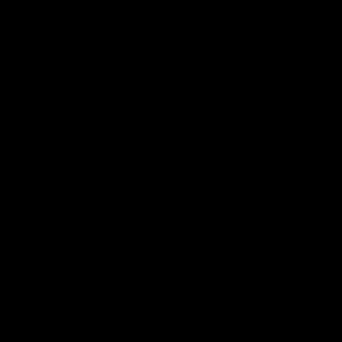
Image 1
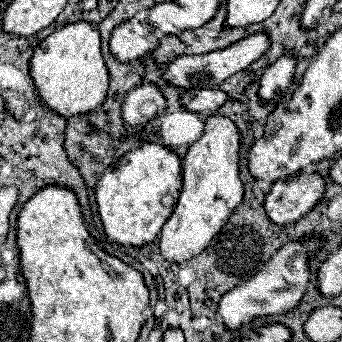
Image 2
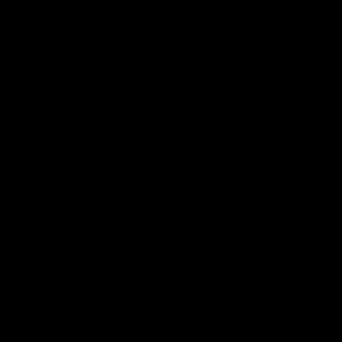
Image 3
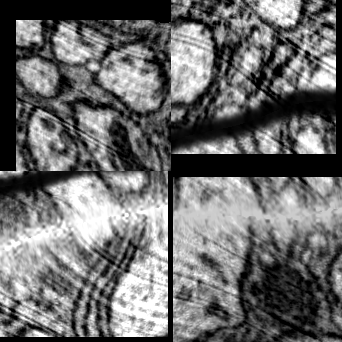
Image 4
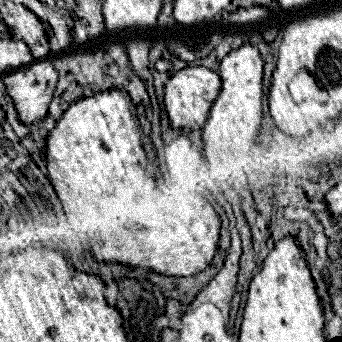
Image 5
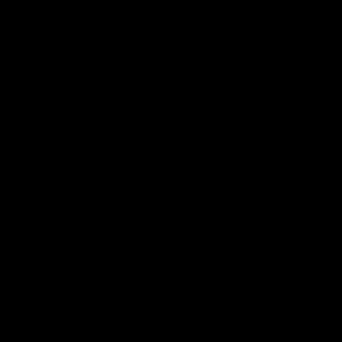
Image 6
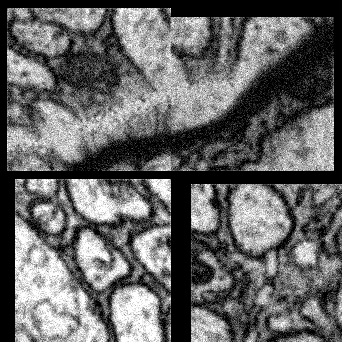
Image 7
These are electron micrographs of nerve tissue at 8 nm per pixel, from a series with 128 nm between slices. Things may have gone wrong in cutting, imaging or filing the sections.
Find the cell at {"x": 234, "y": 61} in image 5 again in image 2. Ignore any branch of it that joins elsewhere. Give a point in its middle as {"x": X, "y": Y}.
{"x": 211, "y": 189}

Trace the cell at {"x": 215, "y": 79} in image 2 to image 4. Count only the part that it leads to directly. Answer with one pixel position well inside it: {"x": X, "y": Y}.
{"x": 37, "y": 76}

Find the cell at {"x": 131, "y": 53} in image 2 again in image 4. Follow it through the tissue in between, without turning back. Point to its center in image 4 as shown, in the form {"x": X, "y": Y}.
{"x": 126, "y": 71}

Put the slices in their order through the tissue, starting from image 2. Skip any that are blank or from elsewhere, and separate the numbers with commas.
2, 7, 4, 5

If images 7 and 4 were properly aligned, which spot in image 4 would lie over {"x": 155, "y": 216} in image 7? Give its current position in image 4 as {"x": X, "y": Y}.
{"x": 110, "y": 109}

